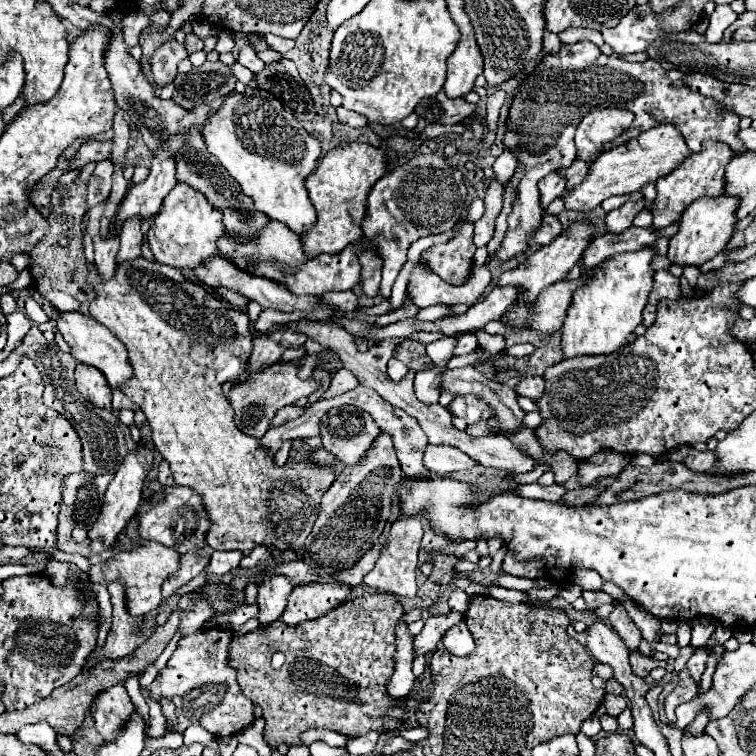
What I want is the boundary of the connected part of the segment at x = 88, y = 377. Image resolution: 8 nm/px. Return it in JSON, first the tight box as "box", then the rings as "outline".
{"box":[76,363,112,411],"outline":[[[78,363],[76,367],[76,387],[86,397],[98,407],[104,407],[112,411],[112,391],[108,387],[106,377],[100,373],[100,369],[88,365],[88,363]]]}

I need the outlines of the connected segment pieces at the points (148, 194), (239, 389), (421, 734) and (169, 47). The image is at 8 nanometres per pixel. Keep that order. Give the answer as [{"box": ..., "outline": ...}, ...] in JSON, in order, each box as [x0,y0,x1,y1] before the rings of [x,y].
[{"box":[116,151,178,229],"outline":[[[164,151],[156,153],[152,159],[148,179],[140,185],[132,185],[130,191],[126,193],[126,197],[120,205],[120,211],[116,215],[116,229],[120,229],[122,221],[126,221],[128,217],[140,215],[144,219],[144,217],[156,215],[160,211],[162,199],[178,183],[174,173],[176,173],[176,169],[174,169],[172,155],[164,153]]]},{"box":[230,359,322,437],"outline":[[[302,359],[288,361],[288,363],[280,361],[280,363],[272,365],[272,369],[266,369],[264,373],[256,373],[256,375],[248,377],[244,383],[238,383],[238,385],[232,387],[230,403],[232,403],[234,413],[236,413],[234,421],[244,433],[248,433],[252,437],[262,437],[268,431],[270,421],[274,419],[278,409],[282,409],[286,405],[292,405],[300,397],[308,397],[310,393],[314,393],[322,387],[322,381],[314,379],[314,375],[308,377],[306,381],[298,377],[300,363],[302,363]]]},{"box":[398,727,428,741],"outline":[[[416,727],[416,729],[398,729],[398,733],[410,741],[422,741],[428,737],[428,729],[426,727]]]},{"box":[152,41,188,89],"outline":[[[170,41],[170,43],[162,45],[152,55],[152,75],[154,75],[154,83],[158,89],[164,89],[168,83],[174,81],[176,65],[186,57],[188,57],[186,49],[178,41]]]}]

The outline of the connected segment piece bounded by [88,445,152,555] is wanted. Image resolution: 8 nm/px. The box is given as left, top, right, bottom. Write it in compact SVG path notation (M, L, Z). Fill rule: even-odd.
M140 445L140 453L134 453L132 457L124 459L124 465L120 465L120 469L116 471L112 483L108 485L100 515L96 519L96 523L92 525L92 529L88 531L88 539L90 539L90 549L92 553L104 553L108 549L112 549L118 541L118 535L126 529L128 521L134 517L138 505L140 505L140 495L142 495L142 485L144 485L144 477L148 475L152 467L152 451L148 451L144 445Z

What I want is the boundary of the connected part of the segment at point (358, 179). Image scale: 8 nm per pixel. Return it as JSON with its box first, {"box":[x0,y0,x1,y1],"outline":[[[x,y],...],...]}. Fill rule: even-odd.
{"box":[302,143,384,259],"outline":[[[350,143],[332,149],[326,157],[320,159],[318,167],[304,179],[310,201],[318,213],[316,225],[302,239],[306,259],[314,259],[320,253],[338,253],[362,237],[360,223],[364,219],[368,191],[384,173],[384,153],[372,145]]]}

